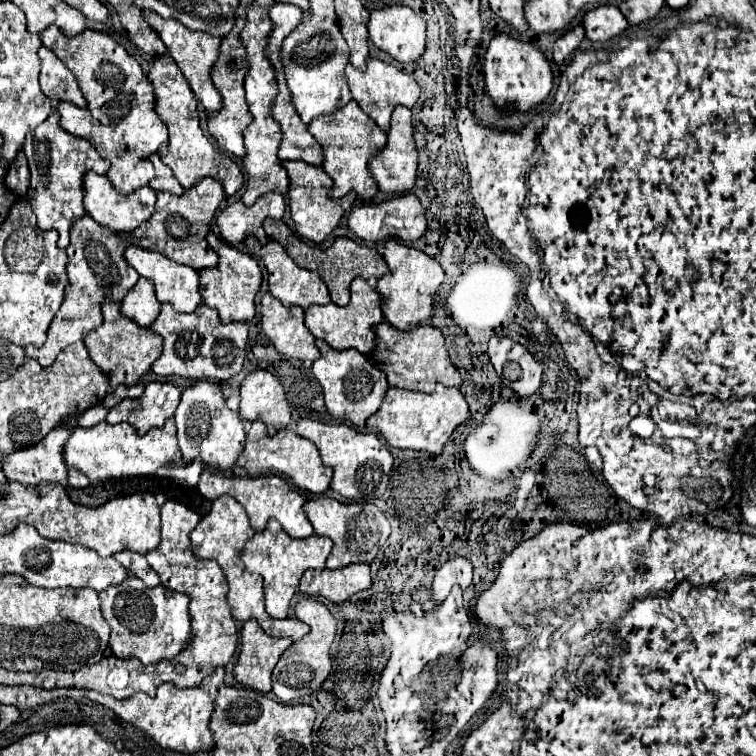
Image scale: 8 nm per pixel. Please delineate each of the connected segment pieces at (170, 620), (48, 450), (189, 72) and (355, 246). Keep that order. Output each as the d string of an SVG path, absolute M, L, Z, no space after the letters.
M127 577L119 585L111 585L99 593L101 611L111 627L109 647L115 657L135 657L143 665L157 663L161 659L173 659L191 637L189 597L175 593L167 587L145 587L139 577Z
M67 419L65 427L59 425L51 429L45 439L37 445L13 451L3 457L3 471L9 481L19 481L23 485L35 485L41 481L61 481L67 477L67 467L63 459L63 443L71 429L77 427L77 419Z
M143 9L143 17L145 21L157 31L157 35L161 37L161 41L165 43L167 51L171 57L175 57L183 77L191 83L191 89L193 93L197 95L199 103L207 109L207 111L215 111L221 107L221 95L219 91L213 87L213 81L209 77L209 71L215 63L215 59L219 57L219 43L221 39L211 35L211 33L203 33L203 31L191 31L189 27L185 27L183 23L179 23L177 19L165 19L161 15L157 15L155 11L149 11L149 9Z
M275 221L271 225L265 225L265 231L271 233L271 239L279 241L285 249L287 249L287 255L303 269L311 269L315 273L319 273L323 277L323 281L327 283L329 287L329 293L331 293L331 301L333 303L339 303L339 305L347 305L349 303L349 283L355 279L355 277L363 277L363 279L369 279L369 277L383 277L389 267L385 263L385 259L379 255L379 251L375 247L365 247L349 237L337 237L333 241L333 245L329 247L329 251L321 245L313 245L305 239L301 239L299 235L293 235L293 231L281 223L281 221Z

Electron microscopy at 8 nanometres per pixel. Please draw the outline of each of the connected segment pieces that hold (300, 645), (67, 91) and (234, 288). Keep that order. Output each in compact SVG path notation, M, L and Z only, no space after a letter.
M303 597L295 605L293 611L301 623L311 627L311 631L307 635L303 635L301 639L293 641L291 647L279 657L279 661L273 669L273 675L271 675L273 693L283 703L297 701L299 697L311 695L313 691L317 691L321 687L321 683L327 679L327 675L331 671L331 645L335 641L335 619L323 603L319 603L313 597Z
M39 47L39 59L41 59L41 75L39 75L41 91L49 99L69 101L69 103L75 103L77 107L85 107L87 103L77 87L77 79L57 59L57 55L51 53L47 47Z
M215 241L213 249L219 255L219 263L215 267L207 267L207 269L199 271L199 279L201 279L199 291L201 291L203 305L217 309L219 317L225 323L251 321L255 315L253 301L255 301L255 295L261 287L261 269L257 265L257 261L251 255L247 255L247 253L239 251L237 247L223 243L223 241Z

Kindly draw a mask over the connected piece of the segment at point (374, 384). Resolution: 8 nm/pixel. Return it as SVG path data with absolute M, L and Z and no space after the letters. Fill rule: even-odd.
M315 339L315 345L321 351L321 357L313 363L313 375L323 387L327 411L337 419L345 419L345 421L351 421L355 427L363 427L365 419L379 409L379 403L389 387L385 373L379 371L357 349L337 351L329 347L323 339Z

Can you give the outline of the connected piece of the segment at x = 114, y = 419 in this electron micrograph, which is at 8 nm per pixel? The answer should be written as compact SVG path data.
M147 383L141 397L123 399L109 409L107 423L129 423L139 435L145 435L151 427L163 427L163 423L175 415L181 391L173 383Z

